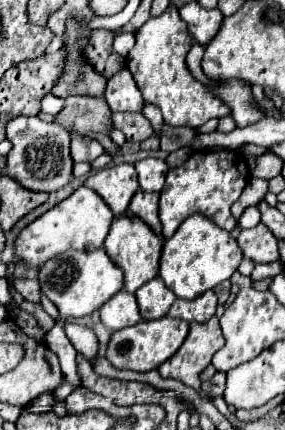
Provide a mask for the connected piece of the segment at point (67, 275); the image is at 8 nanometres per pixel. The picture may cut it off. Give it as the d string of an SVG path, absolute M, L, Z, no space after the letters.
M104 248L92 252L64 252L60 256L54 256L52 260L46 260L38 270L40 288L60 310L62 320L66 320L68 316L80 318L92 314L124 288L122 280L124 272L120 272L120 268L116 268L116 264L108 260Z

